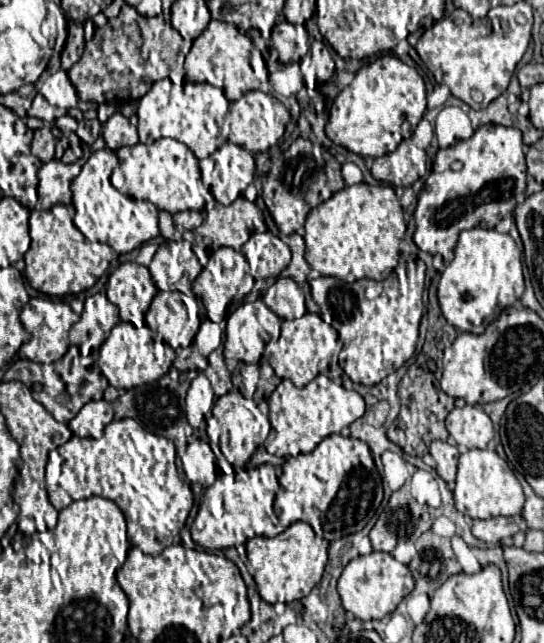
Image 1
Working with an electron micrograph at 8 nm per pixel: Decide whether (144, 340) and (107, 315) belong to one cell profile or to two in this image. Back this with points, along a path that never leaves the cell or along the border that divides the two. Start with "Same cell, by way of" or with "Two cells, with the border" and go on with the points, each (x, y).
Two cells, with the border (98, 352), (102, 343), (110, 336), (113, 328), (121, 322)

